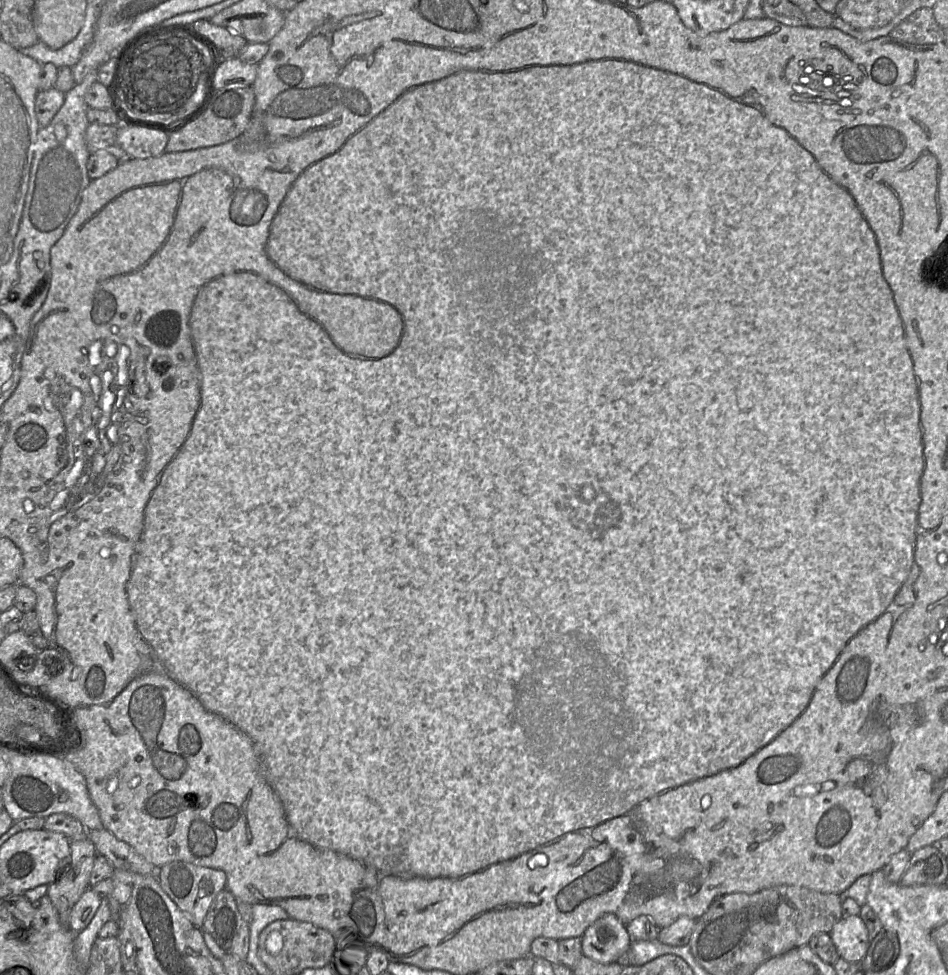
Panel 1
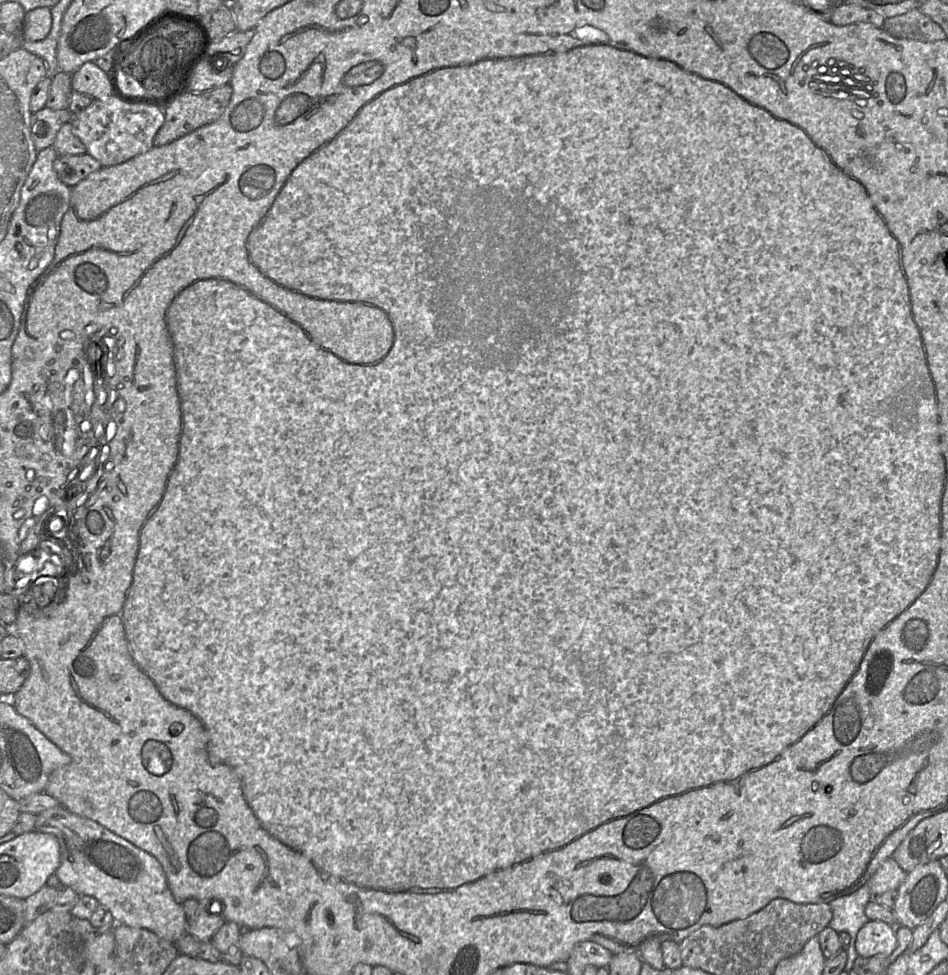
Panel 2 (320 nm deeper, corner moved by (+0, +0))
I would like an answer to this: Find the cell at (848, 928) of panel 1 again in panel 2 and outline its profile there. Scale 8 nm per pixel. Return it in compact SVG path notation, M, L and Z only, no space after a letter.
M868 921L858 931L856 951L861 957L889 956L897 946L896 925Z

